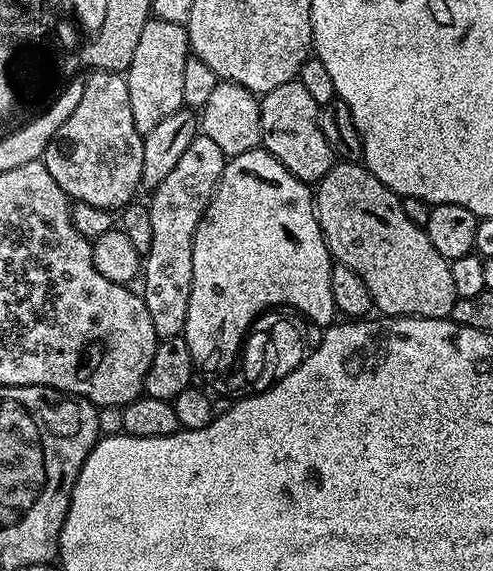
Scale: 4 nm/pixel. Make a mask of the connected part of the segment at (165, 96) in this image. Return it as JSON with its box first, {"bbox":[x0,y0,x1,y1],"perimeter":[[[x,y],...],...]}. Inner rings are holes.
{"bbox":[124,17,191,137],"perimeter":[[[150,17],[143,25],[143,33],[135,48],[135,58],[124,72],[127,93],[131,93],[131,117],[135,117],[135,129],[144,137],[171,113],[183,107],[183,65],[191,58],[189,32],[182,24]]]}

